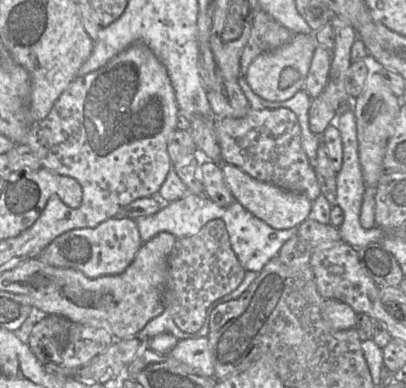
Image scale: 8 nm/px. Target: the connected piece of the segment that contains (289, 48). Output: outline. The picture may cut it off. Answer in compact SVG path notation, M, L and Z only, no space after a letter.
M296 33L286 44L260 54L250 64L246 81L262 99L282 102L293 97L304 88L311 67L314 51L318 46L314 34Z

